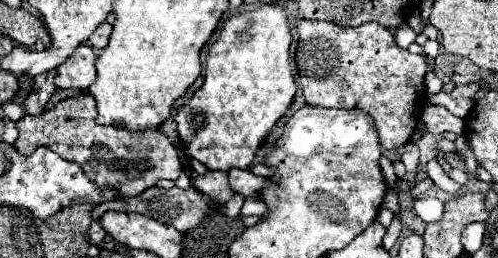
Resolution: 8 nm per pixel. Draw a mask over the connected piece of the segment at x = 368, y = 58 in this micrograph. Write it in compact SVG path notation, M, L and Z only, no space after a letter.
M301 19L295 23L295 29L299 33L295 59L297 59L301 89L307 103L329 109L361 109L373 117L379 143L383 145L383 149L403 147L411 139L419 111L423 109L427 99L423 83L427 73L425 59L421 55L403 51L395 43L393 33L377 23L363 23L359 27L341 27L329 21Z

